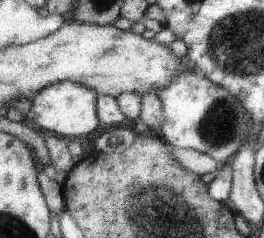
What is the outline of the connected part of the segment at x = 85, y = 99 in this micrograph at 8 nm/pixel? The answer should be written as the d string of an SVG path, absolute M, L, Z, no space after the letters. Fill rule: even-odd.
M65 80L41 90L33 99L30 121L35 121L46 133L55 133L69 139L85 139L101 127L100 93L85 84Z

